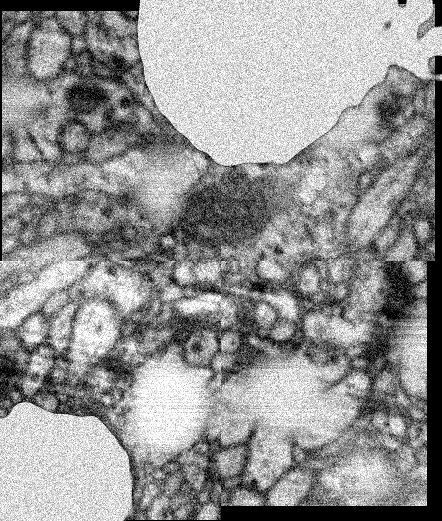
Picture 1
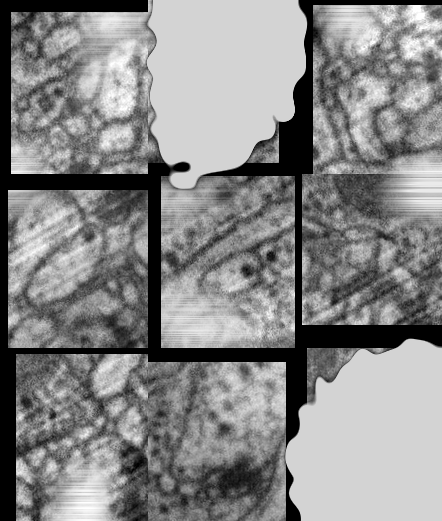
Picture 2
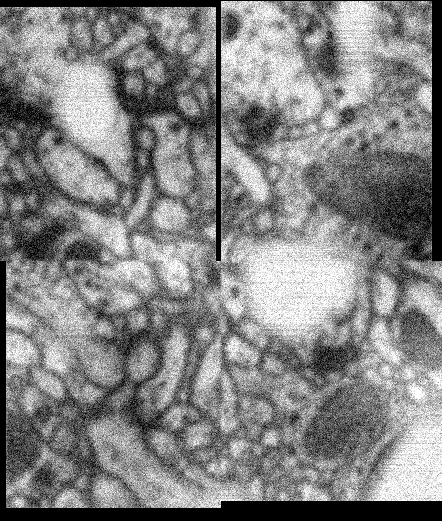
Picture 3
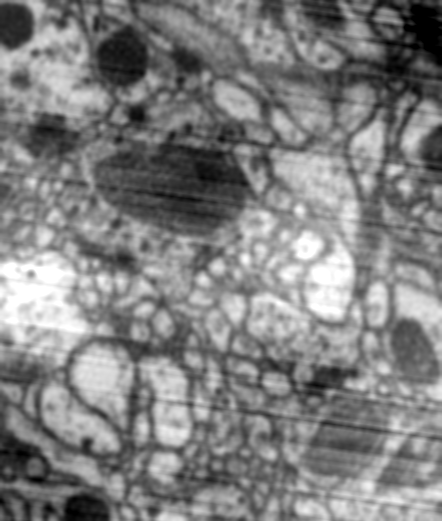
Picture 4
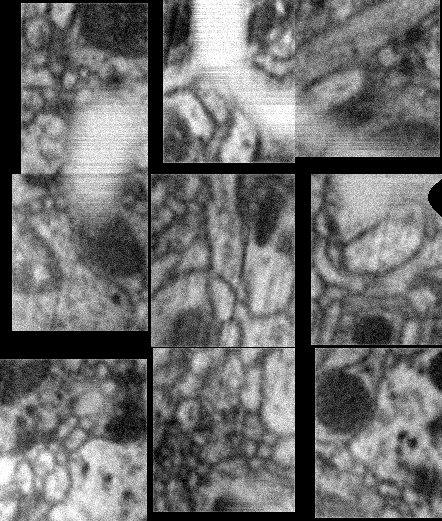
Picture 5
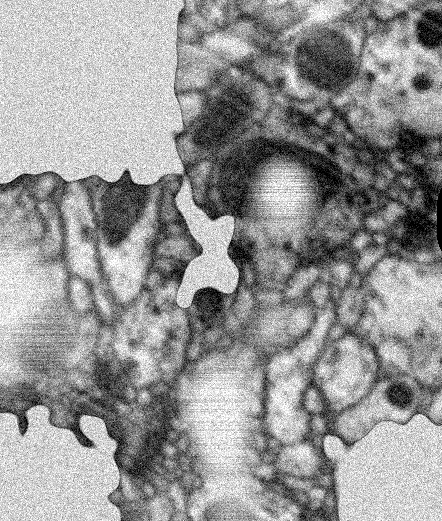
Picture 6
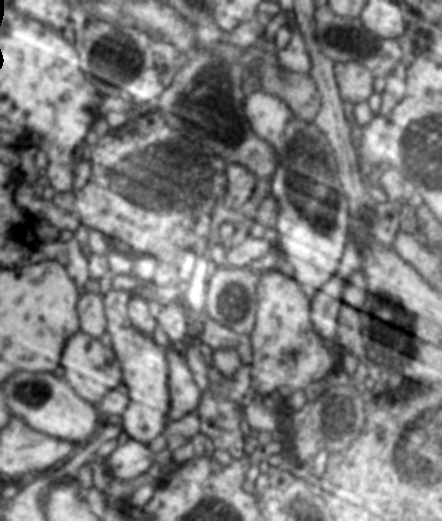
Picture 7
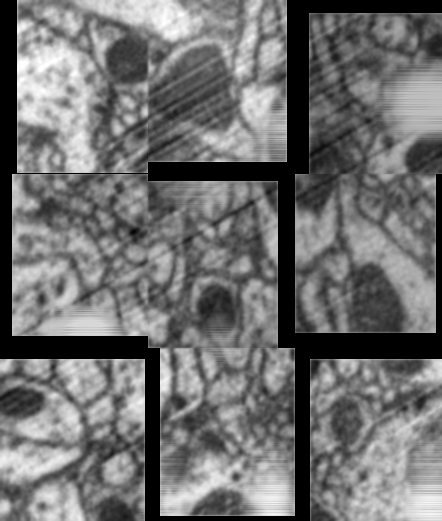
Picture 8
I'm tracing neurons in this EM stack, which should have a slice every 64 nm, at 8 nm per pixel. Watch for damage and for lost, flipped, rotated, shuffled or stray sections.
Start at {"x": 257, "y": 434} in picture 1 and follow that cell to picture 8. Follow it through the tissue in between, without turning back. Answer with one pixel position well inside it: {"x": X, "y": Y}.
{"x": 82, "y": 379}

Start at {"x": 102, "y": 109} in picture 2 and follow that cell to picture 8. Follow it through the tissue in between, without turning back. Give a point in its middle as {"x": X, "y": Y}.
{"x": 135, "y": 382}

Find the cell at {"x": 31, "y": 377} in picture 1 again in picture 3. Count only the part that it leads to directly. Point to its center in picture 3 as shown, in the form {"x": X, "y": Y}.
{"x": 379, "y": 336}

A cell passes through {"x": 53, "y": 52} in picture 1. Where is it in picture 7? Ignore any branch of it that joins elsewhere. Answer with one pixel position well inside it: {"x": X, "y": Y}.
{"x": 385, "y": 18}

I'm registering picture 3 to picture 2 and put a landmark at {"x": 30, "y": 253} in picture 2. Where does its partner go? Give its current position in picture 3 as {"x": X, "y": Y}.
{"x": 119, "y": 157}

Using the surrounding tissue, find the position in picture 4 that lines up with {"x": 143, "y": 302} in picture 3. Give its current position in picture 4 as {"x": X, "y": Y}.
{"x": 358, "y": 55}

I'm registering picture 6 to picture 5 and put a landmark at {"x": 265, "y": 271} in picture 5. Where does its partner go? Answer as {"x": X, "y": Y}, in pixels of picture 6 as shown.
{"x": 115, "y": 271}

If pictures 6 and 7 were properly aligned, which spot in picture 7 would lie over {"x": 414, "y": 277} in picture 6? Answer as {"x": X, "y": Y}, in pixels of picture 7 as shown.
{"x": 27, "y": 277}

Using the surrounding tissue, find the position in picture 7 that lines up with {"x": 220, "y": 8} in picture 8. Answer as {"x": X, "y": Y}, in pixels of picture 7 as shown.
{"x": 228, "y": 20}

